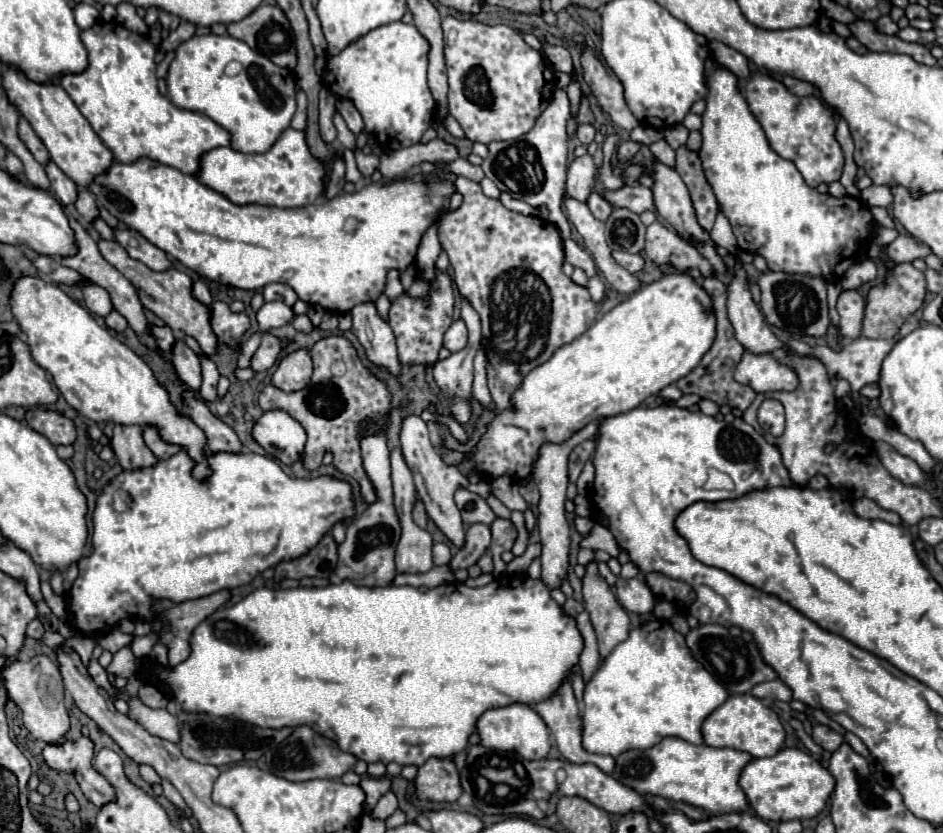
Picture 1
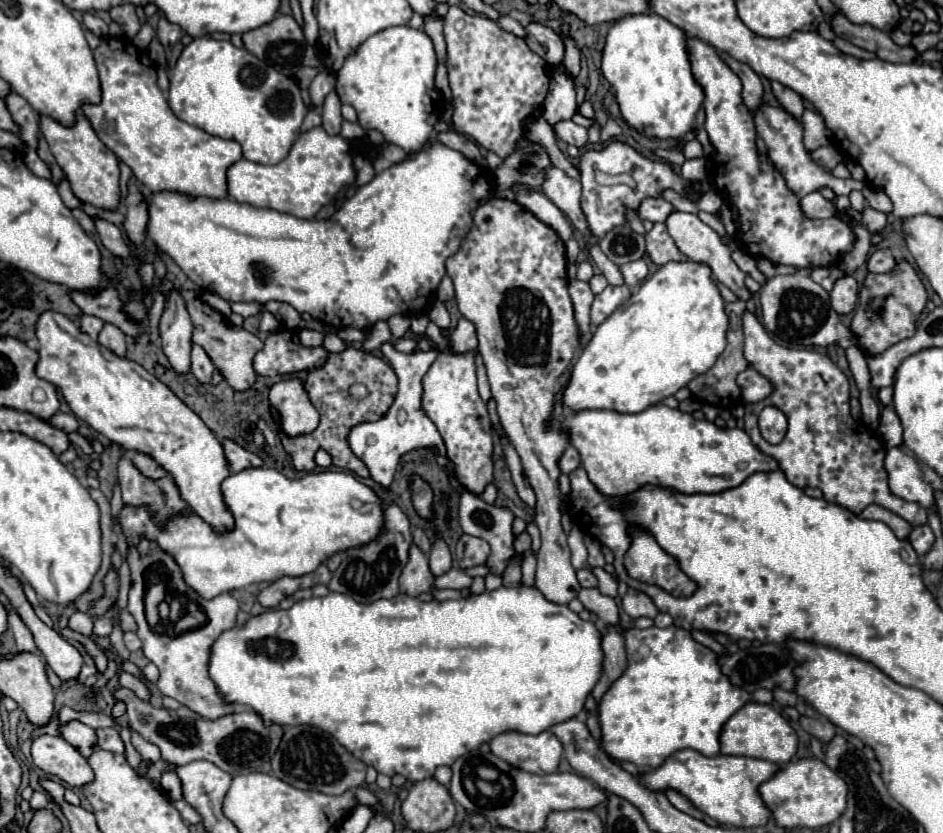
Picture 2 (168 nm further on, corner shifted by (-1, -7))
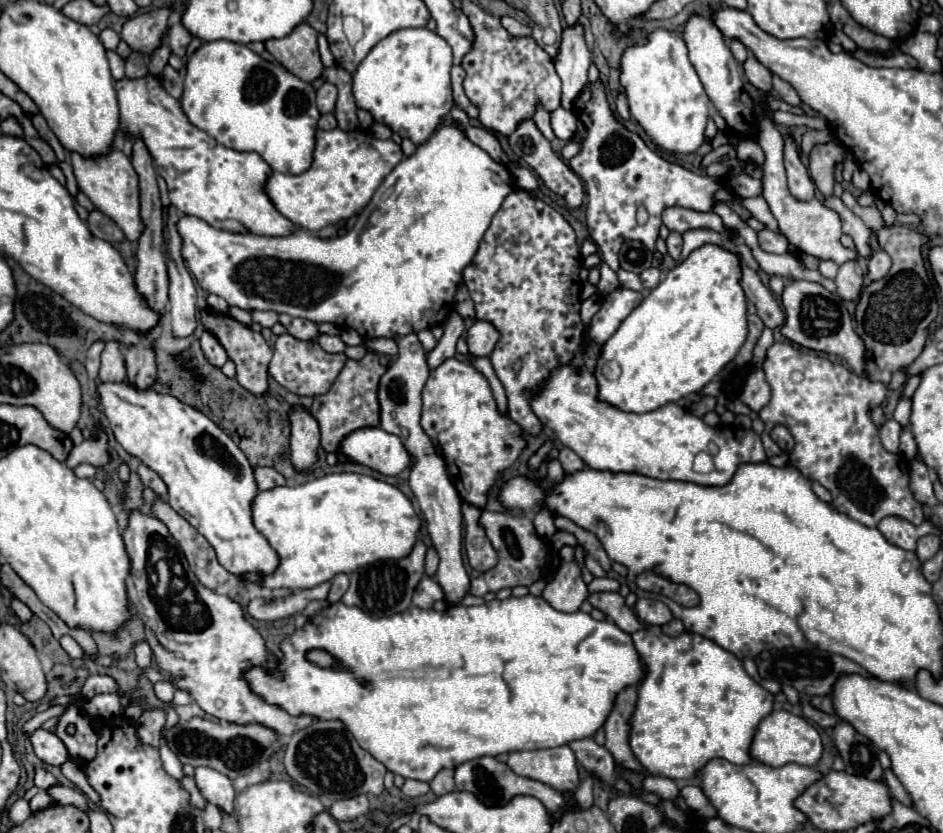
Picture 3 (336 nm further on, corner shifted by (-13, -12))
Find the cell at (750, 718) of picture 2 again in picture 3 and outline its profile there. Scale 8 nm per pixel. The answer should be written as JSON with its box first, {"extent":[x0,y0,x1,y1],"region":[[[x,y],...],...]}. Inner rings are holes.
{"extent":[749,710,823,766],"region":[[[773,710],[769,716],[765,716],[757,726],[757,732],[749,748],[749,754],[753,760],[769,766],[785,766],[789,762],[795,762],[801,766],[813,766],[819,762],[821,752],[823,752],[823,746],[817,730],[809,722],[805,722],[803,718],[787,710]]]}

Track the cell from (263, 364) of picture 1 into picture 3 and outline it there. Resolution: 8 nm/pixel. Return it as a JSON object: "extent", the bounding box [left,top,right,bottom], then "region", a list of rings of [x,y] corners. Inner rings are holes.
{"extent":[269,334,347,396],"region":[[[283,334],[277,338],[273,346],[273,360],[269,364],[269,376],[273,376],[283,388],[303,394],[303,396],[317,396],[331,388],[339,372],[343,370],[343,364],[347,362],[345,354],[329,354],[319,348],[315,340],[295,340],[291,334]]]}

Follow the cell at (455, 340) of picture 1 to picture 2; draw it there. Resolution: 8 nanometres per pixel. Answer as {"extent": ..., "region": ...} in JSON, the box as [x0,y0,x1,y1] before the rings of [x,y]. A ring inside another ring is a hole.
{"extent":[449,319,477,353],"region":[[[459,319],[457,327],[451,331],[449,335],[449,343],[451,343],[451,351],[453,353],[467,353],[467,351],[475,351],[477,349],[477,333],[475,333],[475,325],[469,319]]]}

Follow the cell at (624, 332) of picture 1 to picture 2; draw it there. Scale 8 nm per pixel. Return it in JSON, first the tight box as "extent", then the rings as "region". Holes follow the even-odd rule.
{"extent":[563,261,727,413],"region":[[[671,261],[653,273],[637,293],[597,327],[571,367],[571,381],[563,391],[563,405],[571,411],[611,409],[619,413],[639,413],[675,395],[691,379],[711,369],[727,345],[727,327],[725,301],[713,279],[711,267],[697,261]]]}

